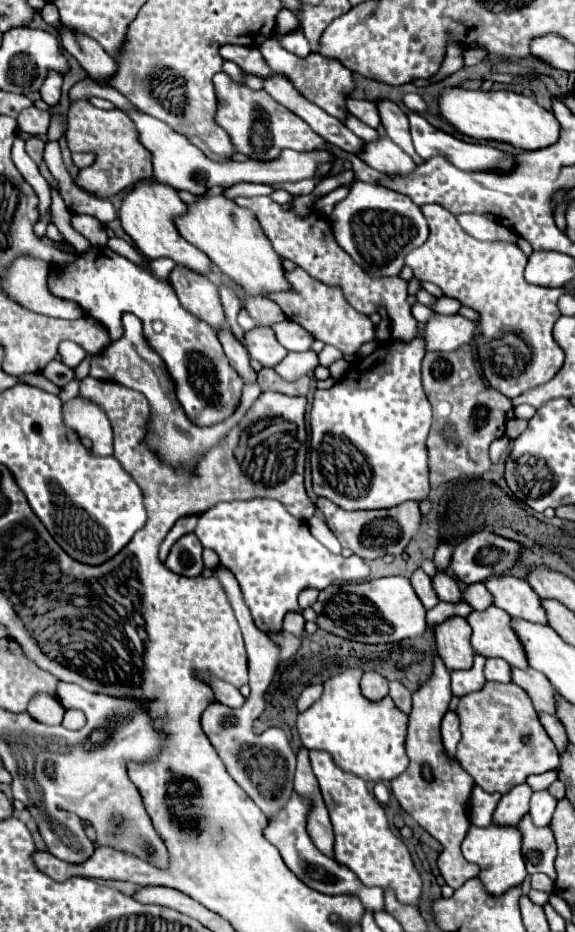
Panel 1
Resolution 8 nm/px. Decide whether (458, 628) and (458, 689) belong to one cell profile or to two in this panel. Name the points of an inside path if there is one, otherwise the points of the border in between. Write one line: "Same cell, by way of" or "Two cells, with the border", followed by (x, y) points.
Two cells, with the border (450, 672), (454, 670), (463, 670), (471, 668), (474, 661), (474, 654), (476, 654)

